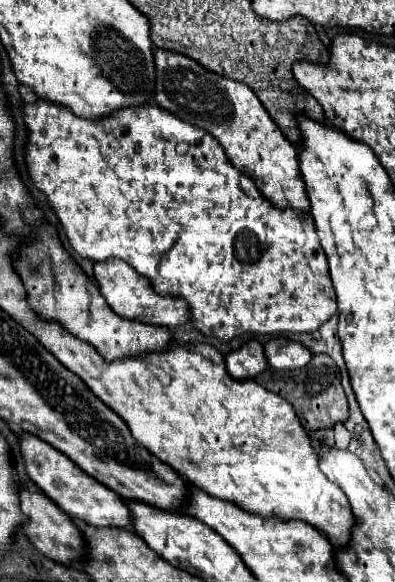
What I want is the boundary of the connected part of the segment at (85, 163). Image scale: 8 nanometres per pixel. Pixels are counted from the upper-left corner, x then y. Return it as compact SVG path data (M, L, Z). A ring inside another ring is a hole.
M37 99L35 103L25 103L21 111L23 111L23 123L27 127L27 143L23 151L27 175L31 183L47 197L53 213L57 215L61 227L65 229L69 245L81 257L87 257L95 263L101 263L105 259L123 259L139 275L145 275L159 295L183 297L191 307L195 327L201 333L223 339L223 341L231 341L233 337L241 333L263 333L263 335L311 333L311 331L317 331L331 315L337 313L337 303L333 299L333 285L331 285L331 277L327 271L325 253L317 241L317 231L315 231L311 215L301 213L297 209L277 209L275 205L271 205L271 201L263 197L263 193L257 189L251 177L241 173L229 163L229 159L223 153L223 147L217 143L213 135L173 117L169 111L157 105L139 105L139 107L119 109L117 113L113 113L113 117L101 117L99 121L75 117L71 109L65 109L63 105L57 105L45 99Z

